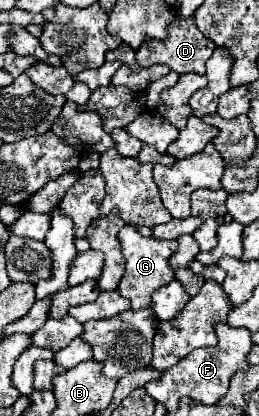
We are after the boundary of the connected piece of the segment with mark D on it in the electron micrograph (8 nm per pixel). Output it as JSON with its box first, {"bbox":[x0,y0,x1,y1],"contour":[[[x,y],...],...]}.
{"bbox":[137,17,215,75],"contour":[[[175,17],[173,23],[169,25],[169,35],[163,41],[147,41],[139,51],[137,51],[137,63],[141,67],[151,67],[151,65],[167,65],[171,67],[171,71],[183,75],[183,73],[199,73],[205,75],[205,63],[211,57],[211,53],[215,51],[213,41],[207,41],[207,37],[203,37],[203,33],[195,27],[193,19],[183,19],[183,17]]]}

